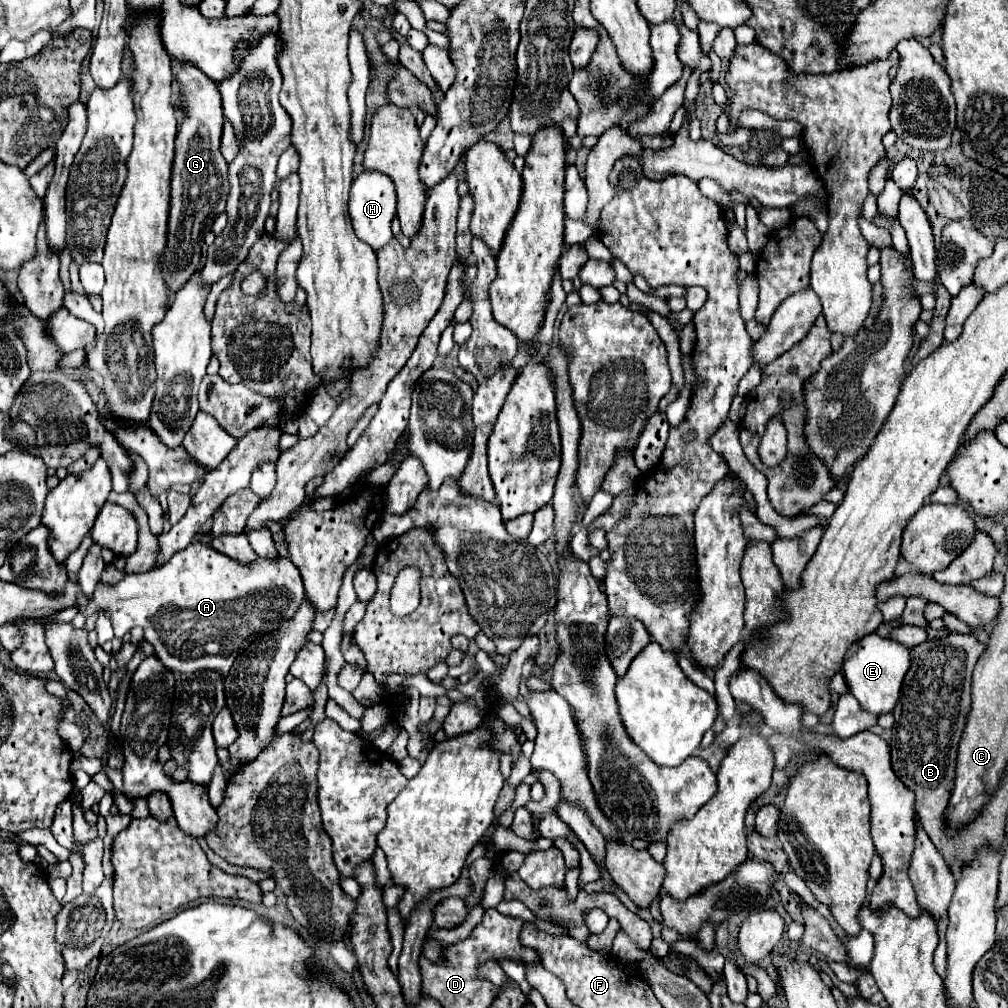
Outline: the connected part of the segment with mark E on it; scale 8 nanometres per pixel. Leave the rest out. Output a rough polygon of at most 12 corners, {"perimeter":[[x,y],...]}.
{"perimeter":[[872,632],[848,650],[844,678],[870,714],[894,710],[910,650]]}

